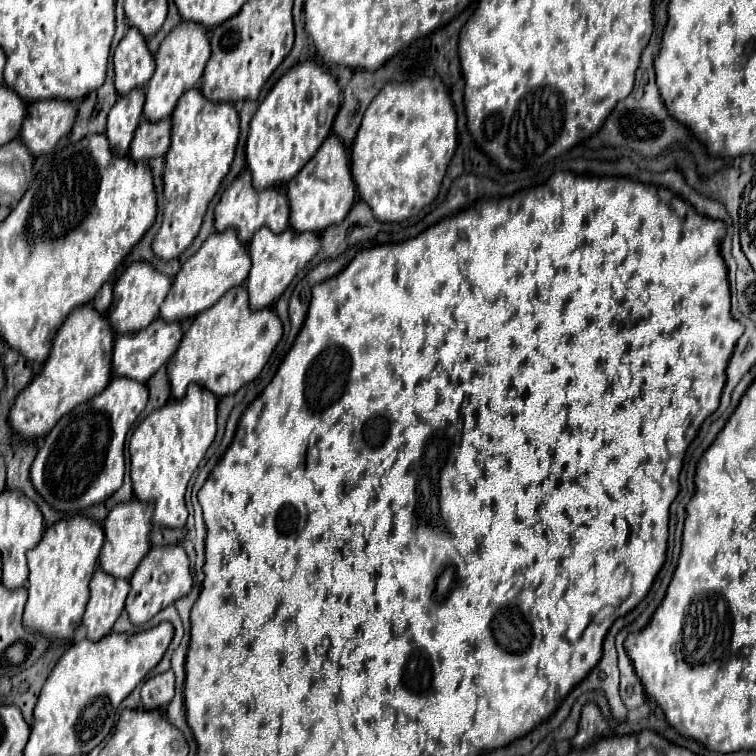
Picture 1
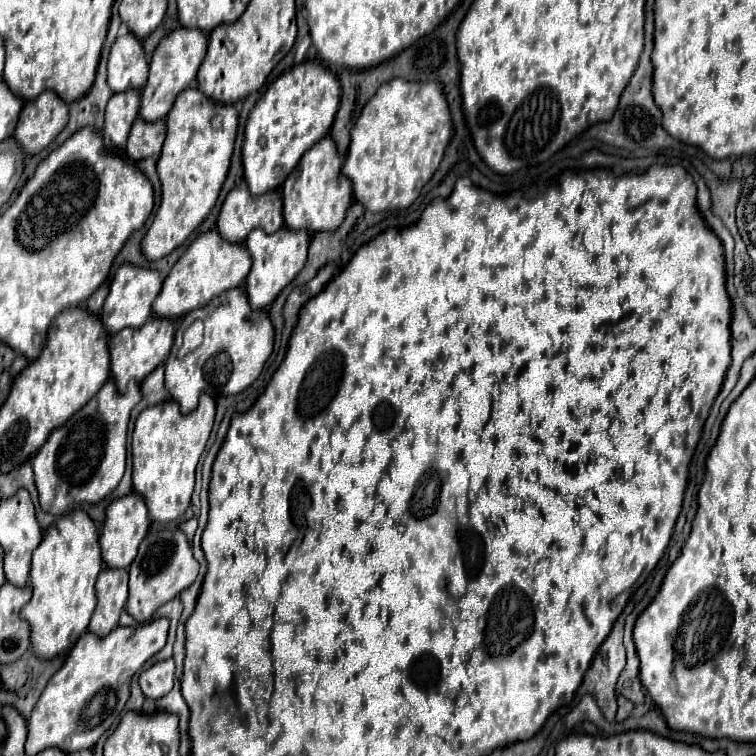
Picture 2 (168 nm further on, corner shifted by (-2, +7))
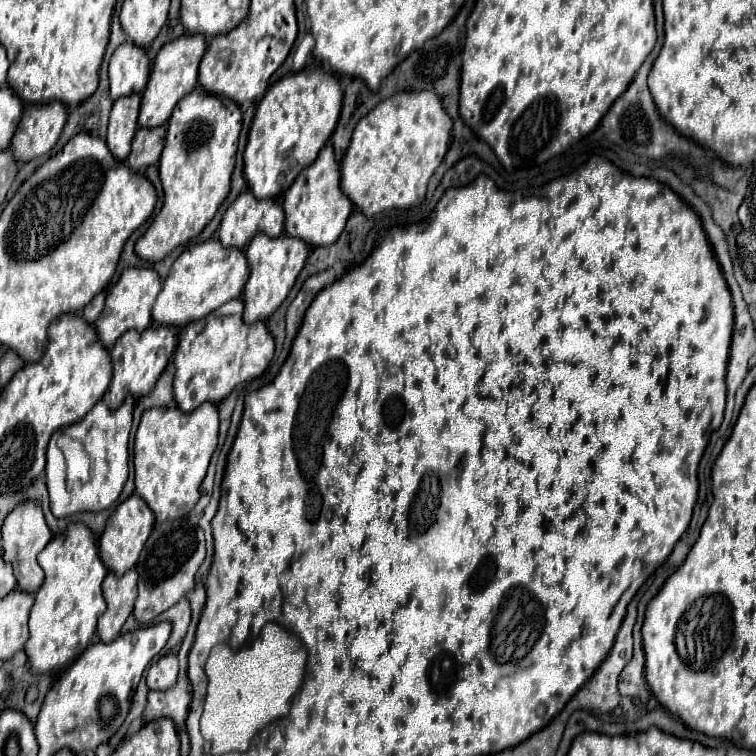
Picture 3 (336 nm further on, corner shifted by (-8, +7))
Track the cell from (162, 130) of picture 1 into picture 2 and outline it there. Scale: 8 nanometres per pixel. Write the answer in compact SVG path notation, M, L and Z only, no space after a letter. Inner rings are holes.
M137 119L129 133L127 155L131 157L131 161L159 157L163 141L165 141L165 121L147 123L143 119Z

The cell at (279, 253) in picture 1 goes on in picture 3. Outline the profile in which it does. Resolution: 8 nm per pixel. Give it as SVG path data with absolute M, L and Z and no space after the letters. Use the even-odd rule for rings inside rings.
M257 233L257 237L253 237L253 241L249 243L249 247L245 251L245 255L249 259L249 265L251 265L251 277L249 277L249 281L243 289L245 321L247 323L267 321L273 315L273 311L285 301L291 287L295 285L297 275L305 267L309 251L311 251L311 245L297 239L297 237L281 235L281 237L273 239L265 233Z

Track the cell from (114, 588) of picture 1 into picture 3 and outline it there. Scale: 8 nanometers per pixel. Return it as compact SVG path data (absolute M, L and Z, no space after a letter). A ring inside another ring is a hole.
M129 569L125 575L107 573L103 581L103 595L107 601L107 611L101 615L97 625L97 635L103 643L111 643L133 611L133 601L137 597L137 571Z

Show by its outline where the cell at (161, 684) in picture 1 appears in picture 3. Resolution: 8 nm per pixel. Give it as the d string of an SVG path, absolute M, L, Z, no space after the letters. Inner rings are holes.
M173 653L161 657L147 671L147 687L153 691L167 691L177 683L177 657Z

